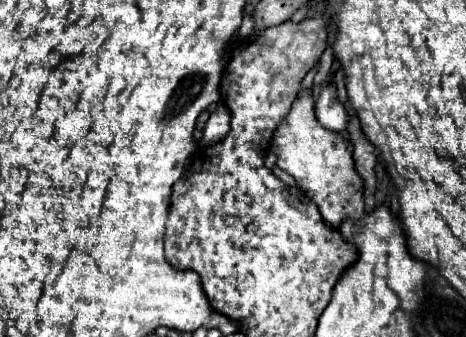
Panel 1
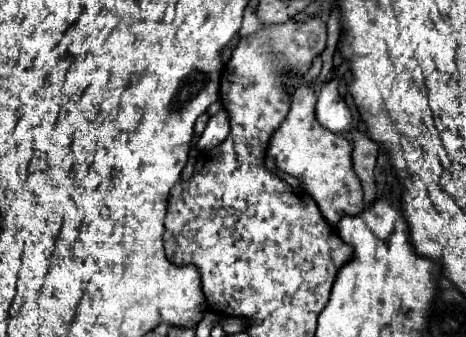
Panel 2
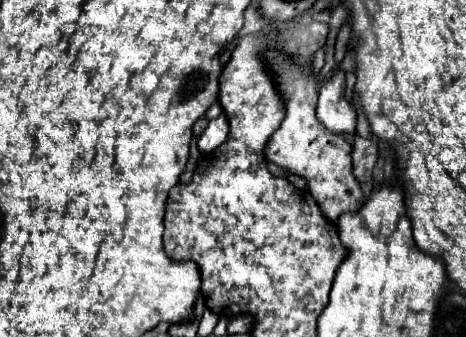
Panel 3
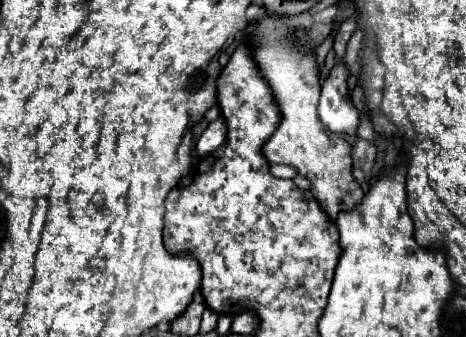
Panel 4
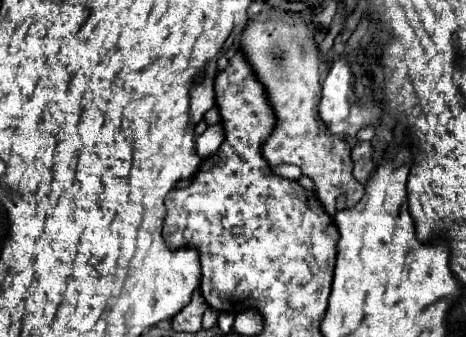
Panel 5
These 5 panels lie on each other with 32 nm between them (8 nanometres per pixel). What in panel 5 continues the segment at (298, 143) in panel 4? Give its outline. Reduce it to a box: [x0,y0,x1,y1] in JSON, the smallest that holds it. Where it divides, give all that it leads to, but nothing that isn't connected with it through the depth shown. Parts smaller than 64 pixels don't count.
[242,10,364,218]

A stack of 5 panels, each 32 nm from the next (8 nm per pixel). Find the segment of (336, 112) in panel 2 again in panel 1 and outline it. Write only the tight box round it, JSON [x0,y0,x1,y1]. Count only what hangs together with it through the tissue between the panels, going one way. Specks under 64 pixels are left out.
[316,86,348,132]

